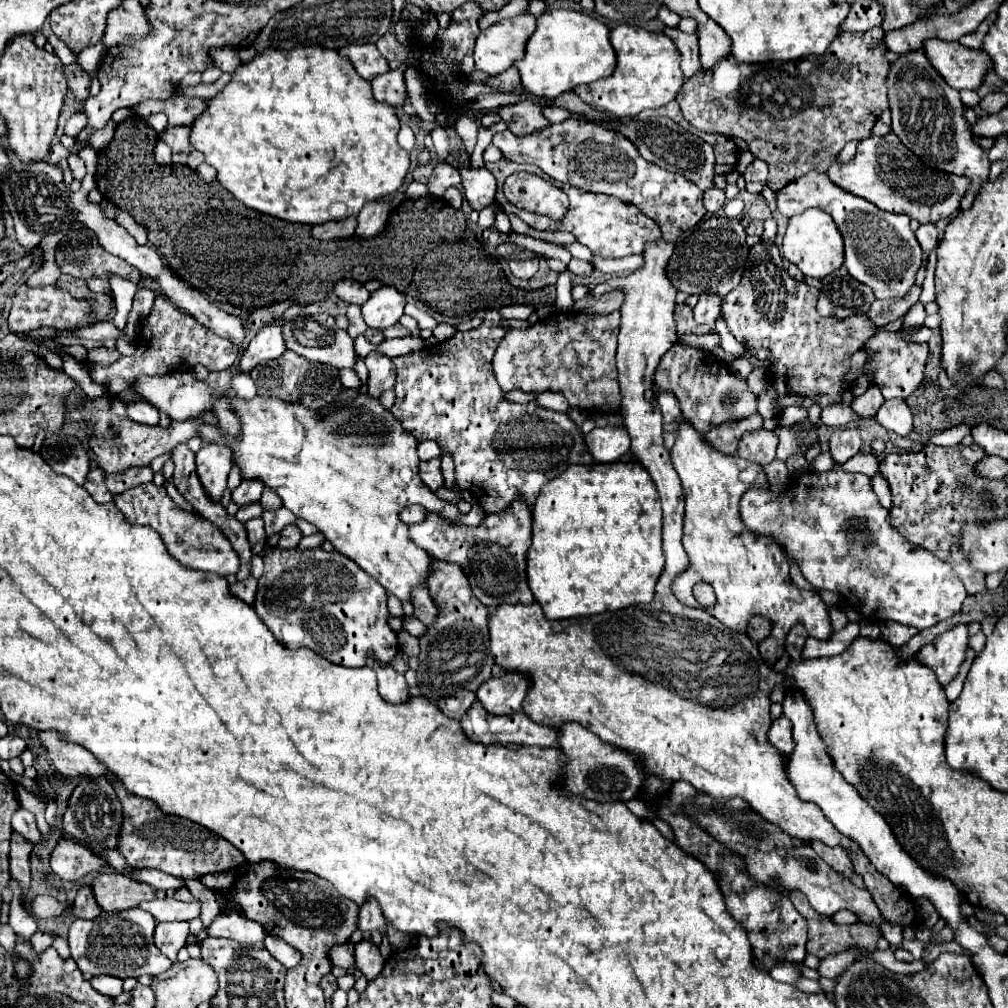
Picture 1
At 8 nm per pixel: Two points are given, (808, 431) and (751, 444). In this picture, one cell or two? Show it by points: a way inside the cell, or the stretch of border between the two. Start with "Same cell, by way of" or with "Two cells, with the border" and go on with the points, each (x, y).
Two cells, with the border (775, 431), (779, 437), (777, 458)

